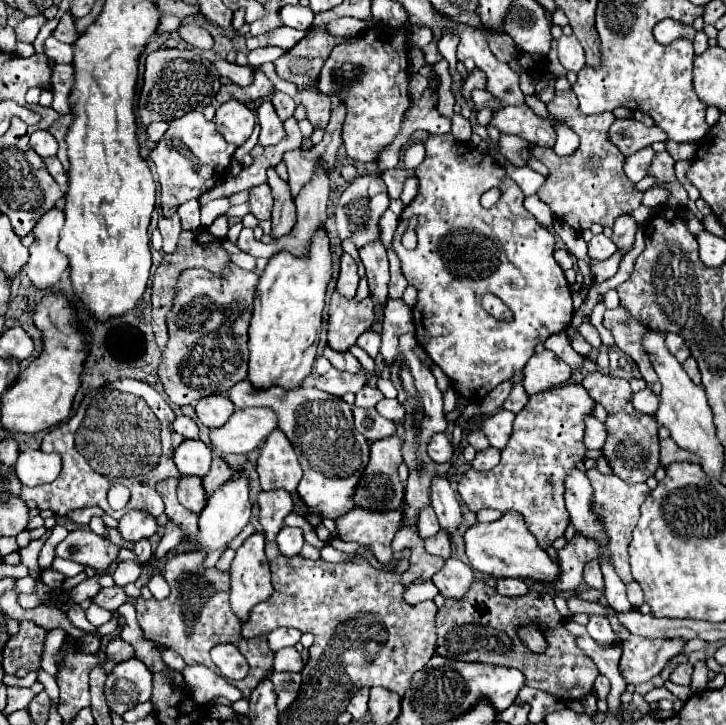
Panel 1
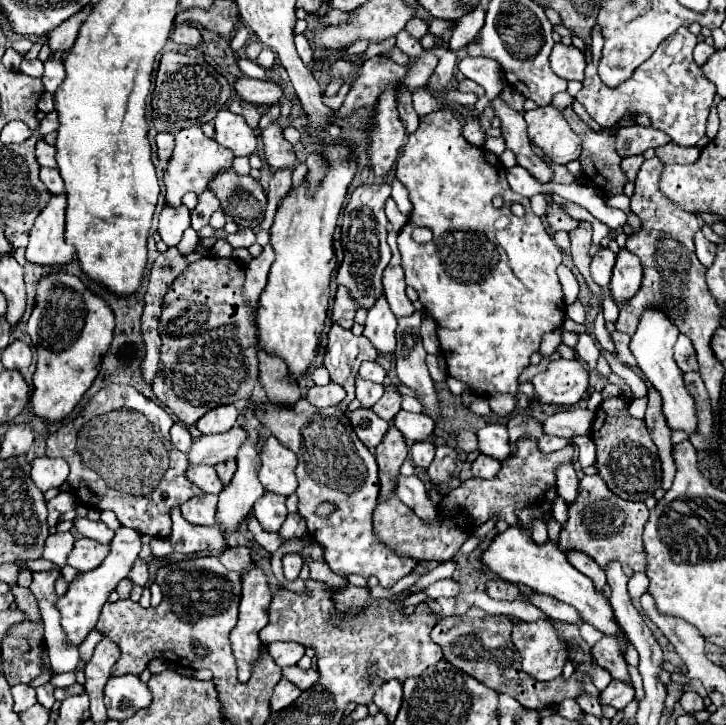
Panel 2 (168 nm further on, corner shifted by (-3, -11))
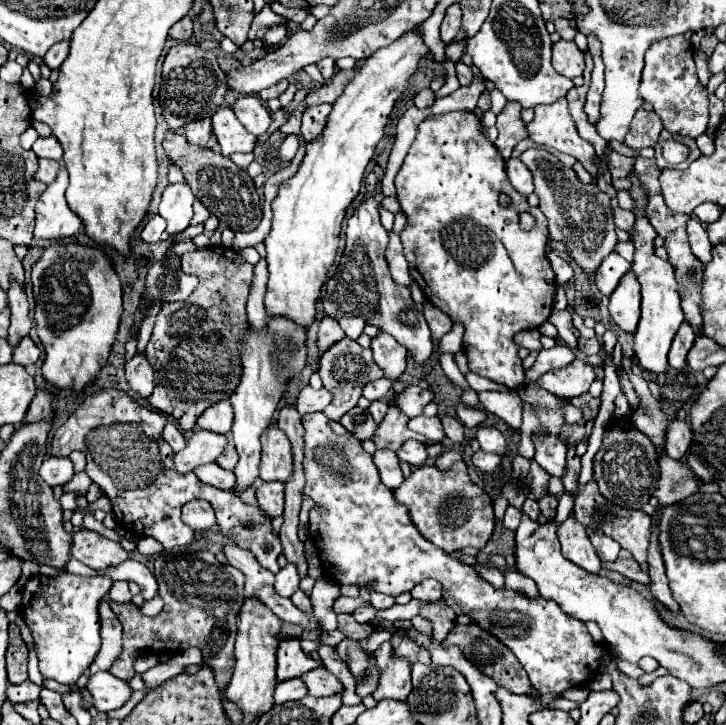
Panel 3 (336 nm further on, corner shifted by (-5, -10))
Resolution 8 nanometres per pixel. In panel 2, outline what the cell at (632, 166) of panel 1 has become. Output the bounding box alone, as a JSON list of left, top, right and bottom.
[621,156,645,182]

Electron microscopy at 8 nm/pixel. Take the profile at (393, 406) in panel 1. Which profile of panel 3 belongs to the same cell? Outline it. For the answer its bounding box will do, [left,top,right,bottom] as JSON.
[409,415,445,443]

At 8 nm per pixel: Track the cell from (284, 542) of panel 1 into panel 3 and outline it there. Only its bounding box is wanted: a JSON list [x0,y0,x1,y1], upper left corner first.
[275,563,299,597]

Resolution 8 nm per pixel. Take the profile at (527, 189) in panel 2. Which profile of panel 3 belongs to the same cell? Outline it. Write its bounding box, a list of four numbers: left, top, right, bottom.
[507,159,535,195]

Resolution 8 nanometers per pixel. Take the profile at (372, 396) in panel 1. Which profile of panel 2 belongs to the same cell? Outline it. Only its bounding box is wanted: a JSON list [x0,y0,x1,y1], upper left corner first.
[373,388,401,420]

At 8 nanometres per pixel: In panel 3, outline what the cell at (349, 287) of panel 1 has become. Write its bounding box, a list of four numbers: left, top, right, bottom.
[317,317,343,361]

